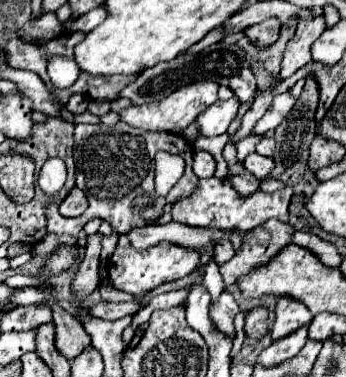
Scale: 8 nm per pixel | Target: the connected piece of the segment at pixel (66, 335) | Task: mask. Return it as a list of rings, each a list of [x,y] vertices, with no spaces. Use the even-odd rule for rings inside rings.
[[[50,301],[50,309],[56,327],[54,345],[68,361],[72,361],[90,347],[90,335],[86,335],[82,323],[78,323],[76,317],[60,307],[58,301]]]

